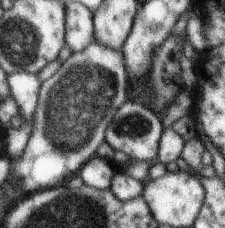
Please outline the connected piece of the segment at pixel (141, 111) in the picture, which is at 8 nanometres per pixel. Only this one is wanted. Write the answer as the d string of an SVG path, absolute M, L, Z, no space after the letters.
M128 99L122 107L116 110L113 122L105 131L105 141L114 150L124 151L126 155L129 155L131 160L151 161L157 157L159 141L162 134L163 127L160 117L152 110L149 110L148 106Z

